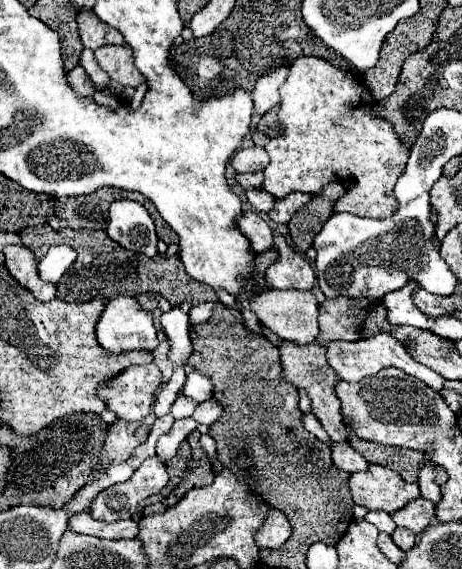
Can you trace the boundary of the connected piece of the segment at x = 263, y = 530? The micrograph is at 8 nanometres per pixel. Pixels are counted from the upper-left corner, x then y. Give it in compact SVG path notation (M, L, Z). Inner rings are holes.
M269 507L265 521L255 531L253 537L255 537L255 543L257 543L259 549L263 549L263 547L277 549L289 539L289 535L291 535L291 525L289 525L287 517L281 511Z

